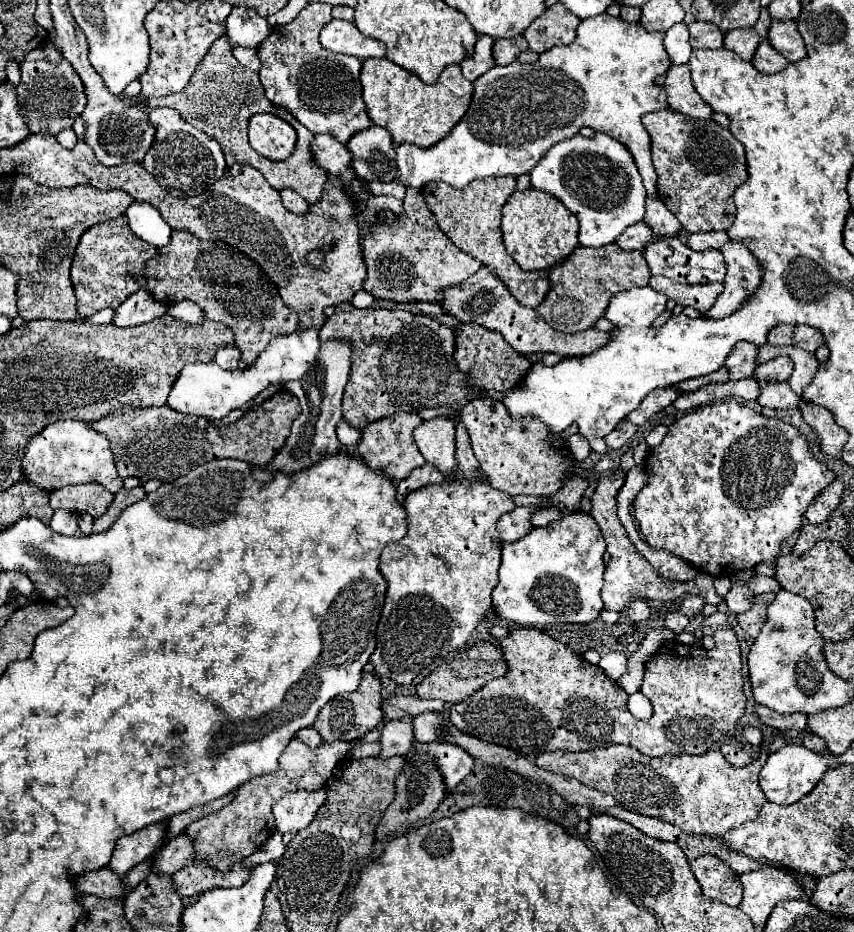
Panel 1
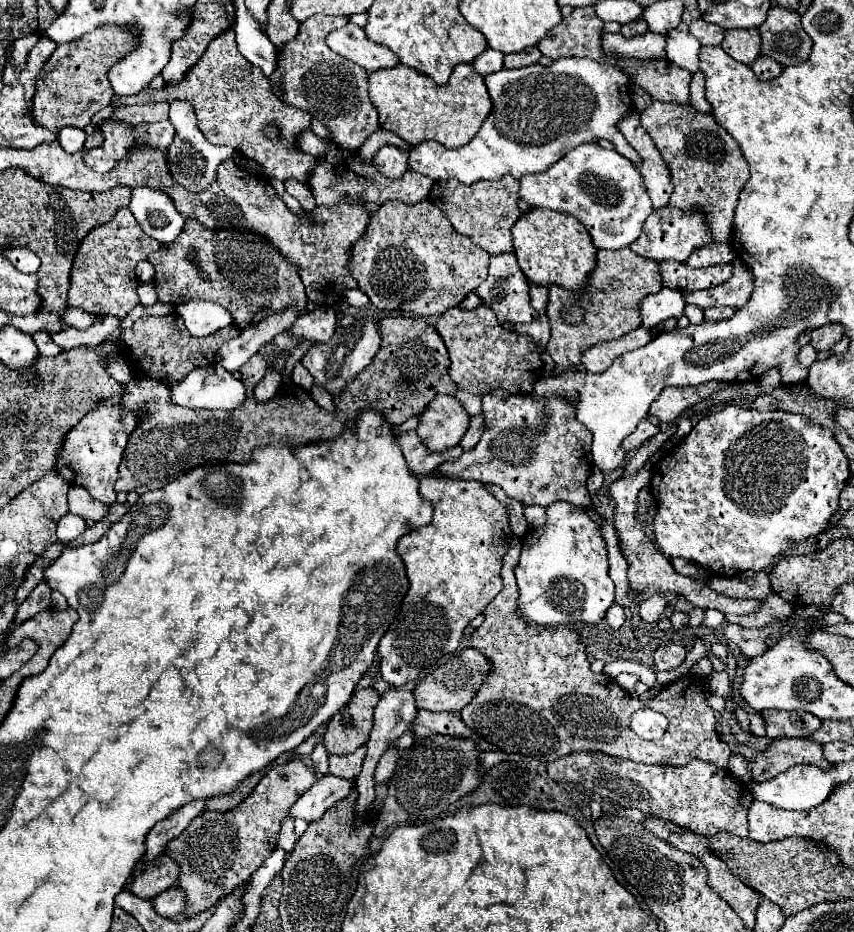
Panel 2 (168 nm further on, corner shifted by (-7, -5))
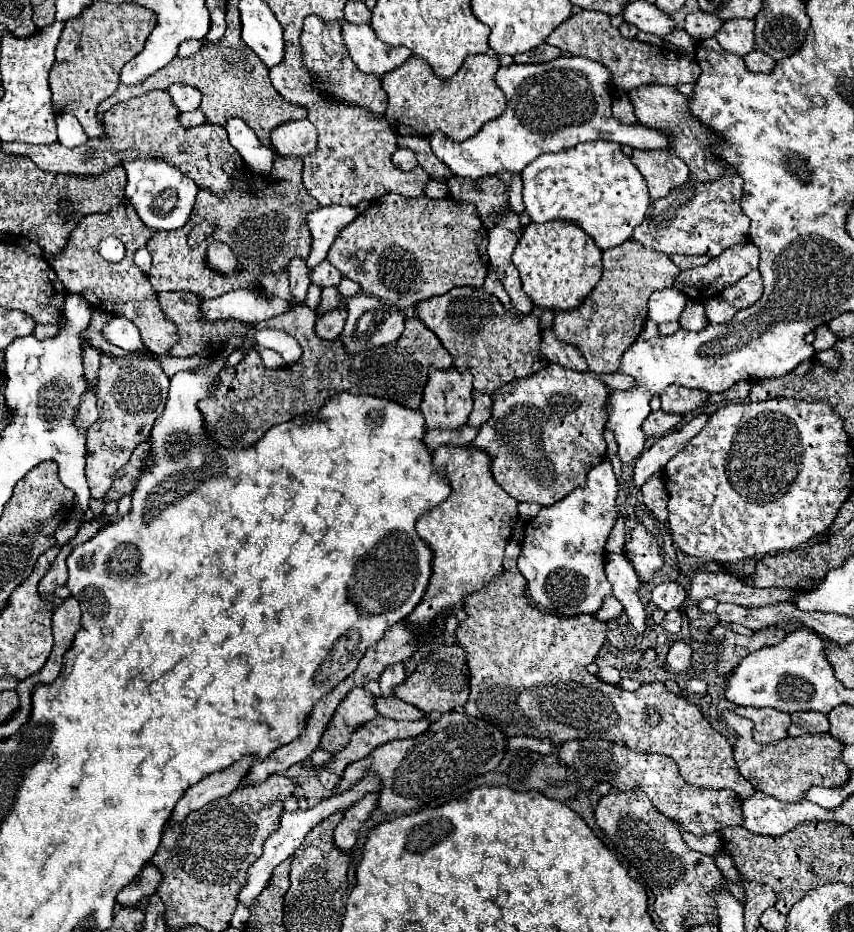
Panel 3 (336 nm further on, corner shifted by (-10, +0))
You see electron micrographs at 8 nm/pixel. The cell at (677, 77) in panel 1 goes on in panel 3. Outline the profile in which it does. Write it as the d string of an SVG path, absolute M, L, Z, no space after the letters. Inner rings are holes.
M588 9L572 15L568 21L564 21L548 37L546 43L562 49L564 53L568 51L570 55L588 57L588 59L602 63L610 71L614 85L622 91L630 91L636 85L672 85L674 87L680 83L694 83L698 79L698 73L702 73L700 65L692 57L674 53L666 47L642 43L638 39L626 39L620 35L618 29L614 29L610 25L608 15L598 13L598 11L588 11Z

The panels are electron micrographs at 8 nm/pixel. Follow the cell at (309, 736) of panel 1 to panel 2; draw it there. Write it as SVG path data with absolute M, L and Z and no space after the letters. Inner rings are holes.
M323 742L315 744L313 752L311 752L311 762L313 762L313 768L321 774L327 774L329 772L329 754L327 754L327 748Z

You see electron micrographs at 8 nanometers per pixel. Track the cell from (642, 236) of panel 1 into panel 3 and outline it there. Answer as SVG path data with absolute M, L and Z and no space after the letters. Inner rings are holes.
M724 163L724 173L716 181L692 181L674 187L666 197L650 203L642 225L634 229L632 239L644 247L658 249L666 255L708 255L718 257L732 245L748 241L750 219L742 213L740 201L744 195L742 177Z

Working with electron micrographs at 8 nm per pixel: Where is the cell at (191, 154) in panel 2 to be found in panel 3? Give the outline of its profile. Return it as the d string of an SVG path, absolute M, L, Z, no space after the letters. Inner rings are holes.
M174 83L168 87L168 93L180 111L194 111L200 107L200 91L190 85L176 85Z

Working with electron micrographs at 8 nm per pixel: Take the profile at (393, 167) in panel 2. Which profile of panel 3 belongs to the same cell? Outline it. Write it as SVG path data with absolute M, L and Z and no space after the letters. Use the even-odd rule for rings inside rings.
M396 149L396 153L392 155L392 163L402 171L412 171L418 165L412 149Z

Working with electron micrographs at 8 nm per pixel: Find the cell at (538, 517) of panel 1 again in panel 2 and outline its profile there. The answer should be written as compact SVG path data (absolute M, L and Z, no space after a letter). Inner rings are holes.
M527 506L525 518L531 528L541 528L545 524L545 506Z

